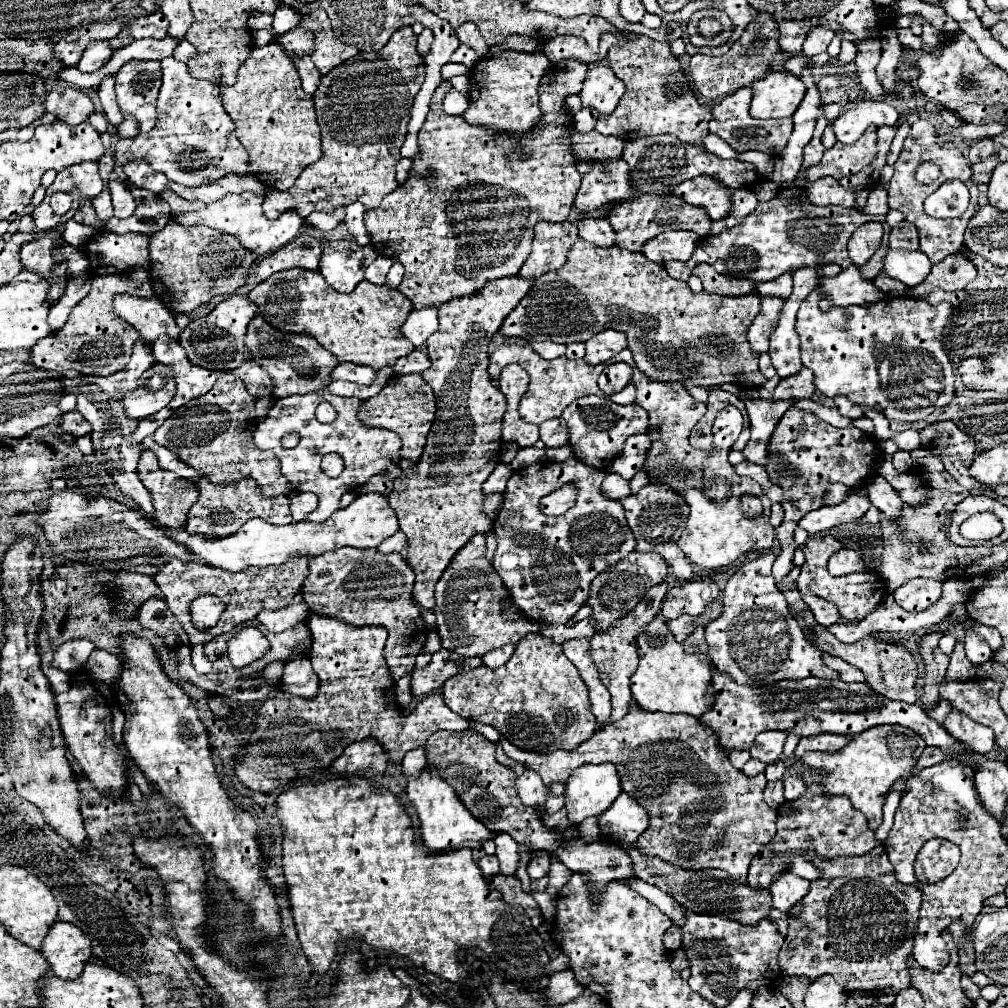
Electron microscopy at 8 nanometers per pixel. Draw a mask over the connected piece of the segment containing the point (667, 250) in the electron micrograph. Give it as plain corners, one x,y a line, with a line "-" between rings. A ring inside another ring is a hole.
683,230
677,232
661,232
659,236
647,240
641,248
641,252
657,264
665,264
669,260
687,260
691,258
695,246
701,238
695,238
695,234
687,234

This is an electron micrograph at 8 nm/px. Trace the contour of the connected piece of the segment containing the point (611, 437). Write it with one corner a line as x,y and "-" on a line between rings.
603,396
577,398
563,410
563,418
569,426
569,444
575,456
599,470
607,470
611,462
623,452
623,444
633,434
645,434
649,428
649,414
641,406
619,406

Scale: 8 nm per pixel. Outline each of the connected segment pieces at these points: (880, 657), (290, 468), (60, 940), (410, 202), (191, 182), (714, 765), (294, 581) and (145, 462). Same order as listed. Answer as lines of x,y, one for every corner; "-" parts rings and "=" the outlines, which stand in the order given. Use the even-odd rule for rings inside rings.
795,566
781,582
777,582
777,588
779,592
785,596
789,608
793,608
793,618
799,622
801,628
807,628
811,634
809,634
809,642
829,654
829,656
839,656
843,658
845,662
849,662
851,666
859,668
863,674
865,674
865,684
871,686
871,690
875,690
877,694
889,698
889,700
899,700
899,702
907,702
907,704
915,704
917,702
917,696
915,696
915,680
917,680
917,662
915,658
909,654
909,650
901,644
885,644
881,640
875,640
871,636
855,642
855,644
843,644
839,642
829,630
825,630
823,626
819,626
815,620
813,620
813,614
809,612
807,604
801,600
801,594
797,590
797,576
799,576
799,568
=
321,390
319,394
311,392
311,394
303,394
303,396
289,396
289,398
277,400
275,406
269,410
267,418
257,424
257,430
253,434
255,444
261,450
273,450
277,454
277,458
281,462
281,472
291,482
291,486
301,492
317,494
319,508
313,514
309,514
307,520
311,520
311,522
325,522
339,508
339,498
345,492
353,492
355,488
365,484
371,476
383,474
383,472
395,474
397,478
403,476
403,472
399,468
401,438
391,430
365,426
357,418
359,408
361,408
359,398
341,398
341,396
331,394
329,390
-
321,402
329,402
337,410
337,418
331,424
321,424
315,418
315,408
-
287,432
301,434
301,442
297,444
297,448
291,448
291,450
281,448
281,438
-
329,452
337,452
345,462
345,470
337,478
329,478
321,470
321,458
=
55,922
51,926
41,952
51,964
51,972
65,980
75,980
93,958
91,940
69,922
=
565,60
551,64
545,70
539,84
539,106
543,116
533,126
531,134
521,138
511,132
507,134
507,130
467,124
463,116
443,114
443,90
451,88
451,84
445,80
435,90
431,110
419,132
421,154
415,158
407,182
395,192
387,194
379,210
365,212
365,226
371,236
371,246
377,250
377,254
389,256
403,264
405,276
399,290
417,310
427,306
437,308
451,298
475,294
475,290
481,290
491,280
515,276
529,256
533,226
539,220
565,222
571,216
571,206
581,186
581,174
575,168
577,160
571,148
573,114
567,110
565,98
579,94
587,70
587,64
581,60
=
173,56
161,60
161,66
163,66
163,86
161,86
159,100
157,100
157,114
159,114
157,124
147,134
141,134
141,136
129,138
129,140
117,140
115,160
119,164
125,164
129,160
143,158
151,164
151,168
155,168
157,172
163,172
171,182
177,182
181,186
193,186
193,188
211,184
227,174
239,174
239,176
251,174
249,172
249,154
235,136
235,124
223,108
219,86
209,80
193,78
187,70
187,64
177,62
=
633,702
625,718
597,730
593,738
573,752
525,752
505,738
501,746
511,760
535,770
547,788
553,782
567,782
571,768
588,763
617,764
623,790
635,796
651,814
651,834
641,834
633,846
645,856
661,858
683,870
721,868
745,884
751,858
759,852
759,846
775,836
777,810
769,808
763,800
765,774
747,778
733,768
717,736
695,716
645,712
-
723,832
727,834
721,836
=
175,558
175,560
167,562
165,566
161,566
159,574
153,580
163,590
165,602
167,602
169,610
173,612
173,616
183,626
183,630
187,632
191,646
203,646
209,640
213,640
215,636
219,636
223,632
231,632
235,626
239,626
247,620
253,620
255,614
259,614
265,608
267,610
283,610
285,606
289,606
291,600
299,594
303,580
307,578
307,570
309,570
309,558
291,558
291,562
287,562
283,566
247,568
243,572
227,572
227,570
213,568
207,564
197,564
197,562
185,564
-
201,594
217,594
227,606
219,624
207,632
195,630
195,626
189,620
189,606
193,602
193,596
201,596
=
151,450
143,452
137,470
143,486
151,494
157,522
163,528
181,528
187,520
189,508
199,498
199,488
195,486
195,482
161,470

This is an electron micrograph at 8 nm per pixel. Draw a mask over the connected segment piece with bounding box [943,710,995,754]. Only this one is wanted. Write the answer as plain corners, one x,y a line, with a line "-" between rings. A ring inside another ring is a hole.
951,710
943,726
947,728
949,734
955,734
955,738
961,738
961,742
967,742
967,746
971,746
979,754
989,754
995,746
993,732
987,726
973,722
967,714
959,710

